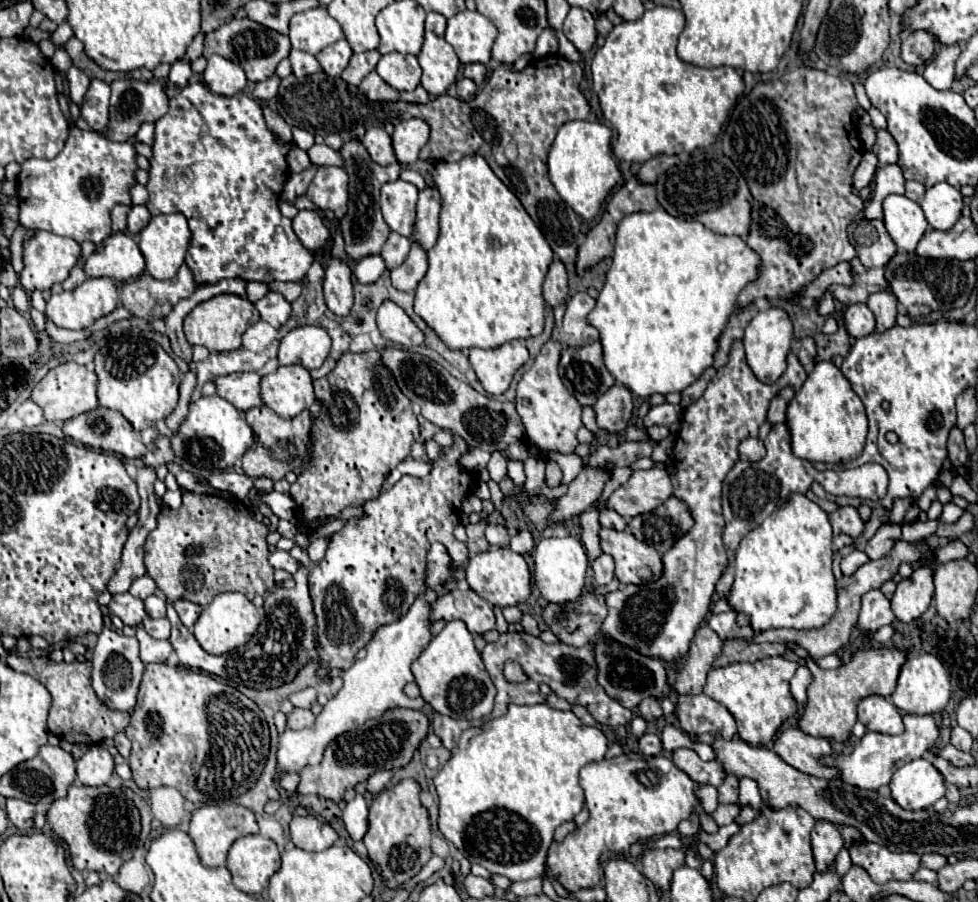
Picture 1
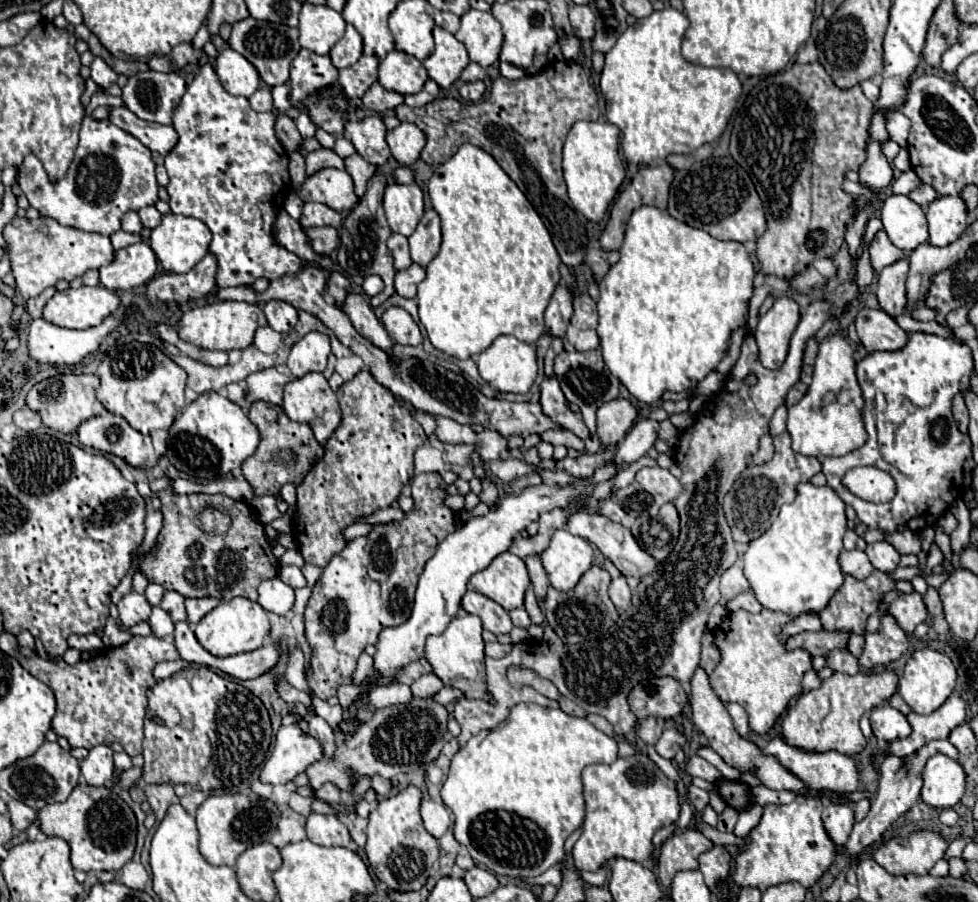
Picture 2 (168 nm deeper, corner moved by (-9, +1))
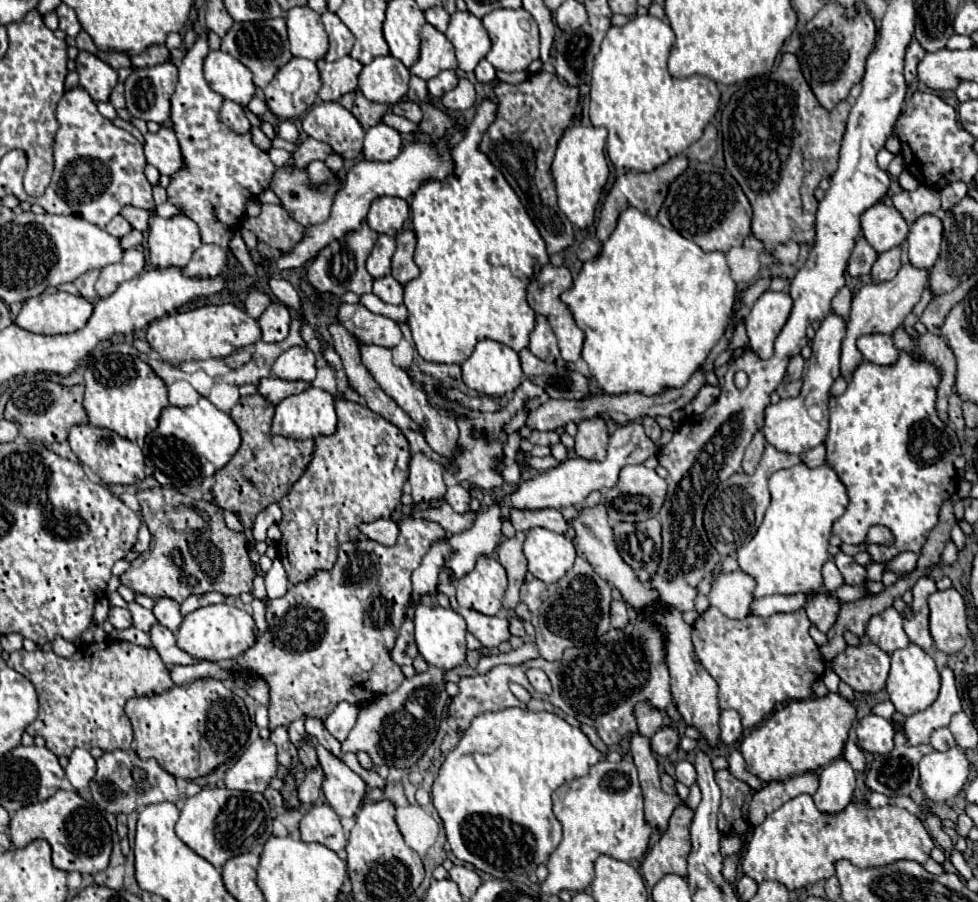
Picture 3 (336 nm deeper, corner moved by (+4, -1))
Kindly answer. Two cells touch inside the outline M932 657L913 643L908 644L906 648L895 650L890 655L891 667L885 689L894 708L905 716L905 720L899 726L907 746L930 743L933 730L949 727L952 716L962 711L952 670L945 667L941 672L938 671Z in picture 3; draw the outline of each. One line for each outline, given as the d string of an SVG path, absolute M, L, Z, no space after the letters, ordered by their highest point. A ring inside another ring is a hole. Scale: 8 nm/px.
M913 643L908 644L906 648L895 650L890 655L891 667L885 689L894 708L905 717L926 710L939 696L941 672L936 669L937 665L932 657L927 651Z
M945 667L941 671L941 687L936 701L926 710L905 717L899 725L905 736L905 745L930 743L933 730L949 727L952 716L960 711L962 706L955 676L950 668Z

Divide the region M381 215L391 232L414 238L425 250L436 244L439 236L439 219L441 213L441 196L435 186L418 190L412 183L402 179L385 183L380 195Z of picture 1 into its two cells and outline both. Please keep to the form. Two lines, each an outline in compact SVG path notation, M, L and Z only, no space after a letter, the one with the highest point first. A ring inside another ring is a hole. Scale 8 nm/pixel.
M402 179L381 187L380 207L391 232L412 238L416 221L419 190Z
M435 186L424 187L419 191L416 206L416 221L412 238L425 250L436 244L439 236L441 196Z

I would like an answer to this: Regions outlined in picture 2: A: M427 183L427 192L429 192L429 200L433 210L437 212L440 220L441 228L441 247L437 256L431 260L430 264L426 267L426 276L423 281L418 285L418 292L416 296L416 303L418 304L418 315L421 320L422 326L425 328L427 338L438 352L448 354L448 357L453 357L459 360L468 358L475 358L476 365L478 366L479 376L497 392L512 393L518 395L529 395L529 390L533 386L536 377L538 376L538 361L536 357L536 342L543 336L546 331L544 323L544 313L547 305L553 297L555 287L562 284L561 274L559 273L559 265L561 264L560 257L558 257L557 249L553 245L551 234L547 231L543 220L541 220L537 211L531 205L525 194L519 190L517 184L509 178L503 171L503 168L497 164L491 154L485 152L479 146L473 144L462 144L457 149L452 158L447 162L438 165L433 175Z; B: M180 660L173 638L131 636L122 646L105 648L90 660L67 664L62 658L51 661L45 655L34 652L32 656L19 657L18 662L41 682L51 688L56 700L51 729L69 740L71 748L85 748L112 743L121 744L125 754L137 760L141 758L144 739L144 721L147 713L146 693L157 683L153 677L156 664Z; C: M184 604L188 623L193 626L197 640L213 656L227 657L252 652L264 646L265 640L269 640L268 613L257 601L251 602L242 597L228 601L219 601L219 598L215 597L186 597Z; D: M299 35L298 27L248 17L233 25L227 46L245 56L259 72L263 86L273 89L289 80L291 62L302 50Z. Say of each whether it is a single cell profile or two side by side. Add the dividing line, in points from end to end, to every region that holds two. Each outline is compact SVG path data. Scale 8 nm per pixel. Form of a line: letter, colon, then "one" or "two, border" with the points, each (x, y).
A: two, border (534, 346), (518, 339), (514, 335), (500, 334), (474, 357)
B: one
C: two, border (220, 603), (206, 613), (193, 626)
D: one

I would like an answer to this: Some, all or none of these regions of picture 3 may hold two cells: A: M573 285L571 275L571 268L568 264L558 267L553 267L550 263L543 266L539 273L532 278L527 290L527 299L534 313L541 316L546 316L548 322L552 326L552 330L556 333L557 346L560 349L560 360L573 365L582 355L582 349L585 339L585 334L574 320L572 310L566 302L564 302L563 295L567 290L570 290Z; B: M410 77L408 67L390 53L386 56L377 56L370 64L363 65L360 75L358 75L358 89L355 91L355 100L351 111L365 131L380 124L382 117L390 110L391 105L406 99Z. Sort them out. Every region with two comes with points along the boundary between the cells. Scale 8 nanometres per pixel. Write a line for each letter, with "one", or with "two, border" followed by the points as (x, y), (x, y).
A: one
B: two, border (357, 90), (368, 99), (385, 103), (389, 106)

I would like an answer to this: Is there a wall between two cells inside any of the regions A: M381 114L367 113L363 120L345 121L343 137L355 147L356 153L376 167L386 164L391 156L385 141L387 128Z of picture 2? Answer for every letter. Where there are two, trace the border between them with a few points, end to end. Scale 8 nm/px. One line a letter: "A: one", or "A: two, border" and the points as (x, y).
A: one

